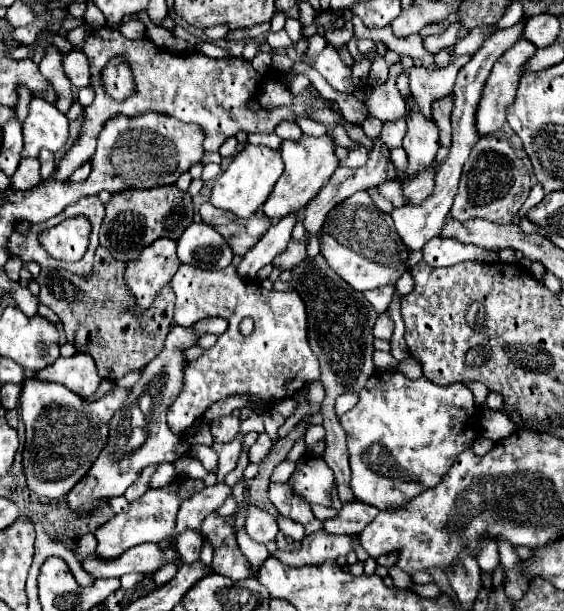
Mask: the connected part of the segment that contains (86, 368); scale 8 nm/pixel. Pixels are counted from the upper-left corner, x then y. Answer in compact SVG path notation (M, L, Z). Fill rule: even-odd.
M77 352L71 358L63 358L63 356L57 358L55 364L47 366L45 370L39 370L35 378L61 382L81 398L89 398L101 384L101 376L97 374L95 360L89 354L81 354L81 352Z

